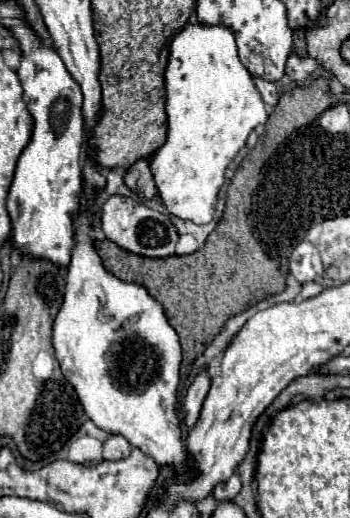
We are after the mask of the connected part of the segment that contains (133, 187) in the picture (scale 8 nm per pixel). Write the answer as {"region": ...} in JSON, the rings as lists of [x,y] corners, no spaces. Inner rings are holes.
{"region":[[[140,159],[136,161],[128,171],[126,171],[126,177],[124,177],[126,185],[130,191],[134,191],[142,201],[150,201],[158,195],[156,191],[156,185],[154,185],[154,175],[152,175],[152,169],[150,169],[150,163],[146,159]]]}

